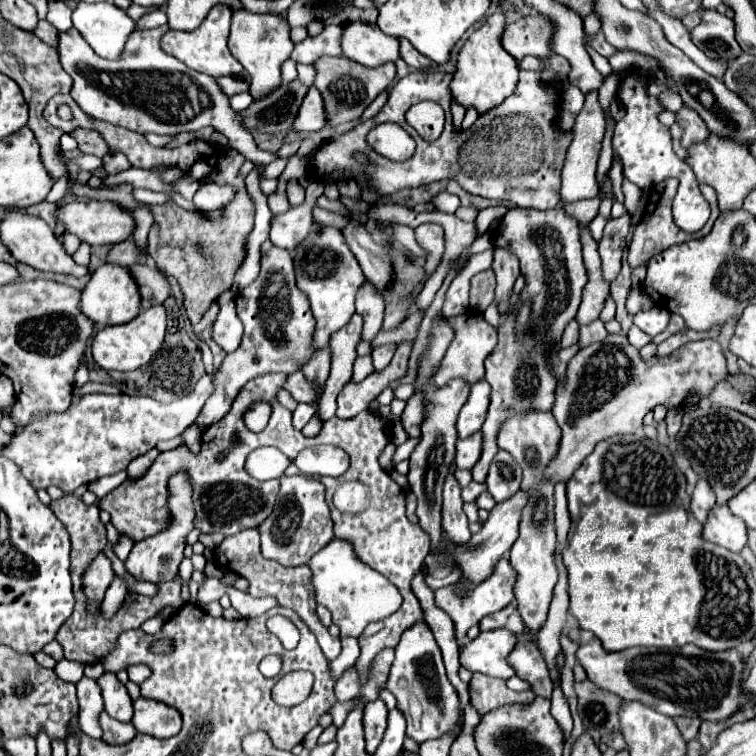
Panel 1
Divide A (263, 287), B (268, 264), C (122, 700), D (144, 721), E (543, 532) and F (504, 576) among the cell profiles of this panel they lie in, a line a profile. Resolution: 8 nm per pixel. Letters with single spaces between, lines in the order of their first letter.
A B
C
D
E
F

